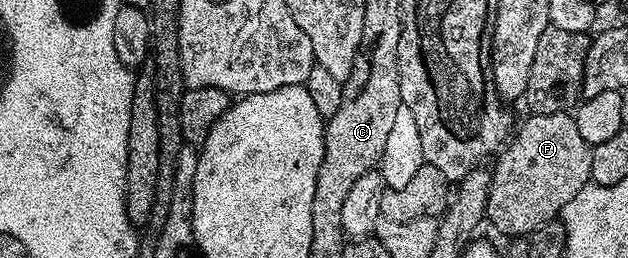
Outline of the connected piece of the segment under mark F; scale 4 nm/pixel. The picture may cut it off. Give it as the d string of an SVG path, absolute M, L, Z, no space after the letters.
M561 111L527 116L519 127L517 124L516 134L490 171L485 222L505 237L528 237L540 225L557 220L564 205L591 182L592 145L580 137L573 114Z

